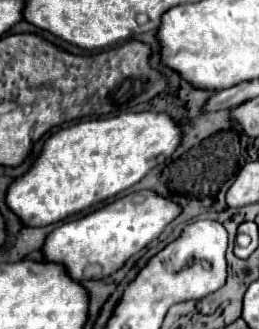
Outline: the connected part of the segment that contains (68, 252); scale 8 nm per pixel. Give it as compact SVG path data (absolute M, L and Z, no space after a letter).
M149 190L131 192L79 220L71 220L57 226L43 244L45 260L65 264L69 274L79 282L111 276L133 254L159 238L167 224L171 224L179 214L181 206L165 196L157 196Z

